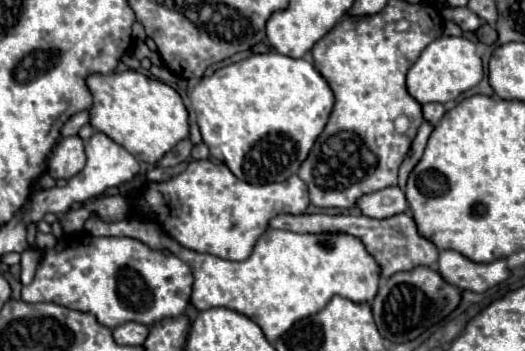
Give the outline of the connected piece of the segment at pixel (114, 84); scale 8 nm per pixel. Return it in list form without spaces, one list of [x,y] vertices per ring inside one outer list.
[[[136,70],[114,72],[108,76],[94,74],[88,78],[88,88],[94,96],[90,124],[124,146],[136,160],[156,164],[180,140],[190,136],[188,110],[180,94],[152,76]]]

